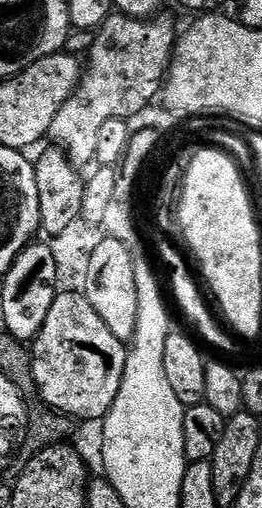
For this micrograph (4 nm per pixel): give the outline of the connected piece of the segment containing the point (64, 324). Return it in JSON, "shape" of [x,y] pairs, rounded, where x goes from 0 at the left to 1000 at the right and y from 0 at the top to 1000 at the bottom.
{"shape":[[[244,571],[221,579],[115,691],[130,752],[179,799],[302,829],[401,825],[454,778],[489,689],[427,659],[324,577]]]}

